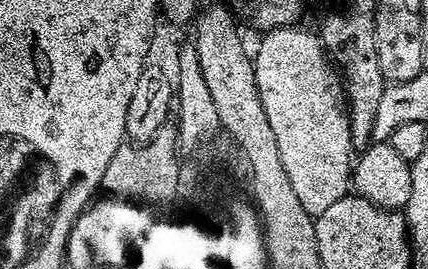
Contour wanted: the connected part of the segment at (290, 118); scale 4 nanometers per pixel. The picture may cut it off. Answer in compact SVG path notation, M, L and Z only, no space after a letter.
M292 26L264 33L253 63L261 102L277 135L282 165L305 212L316 216L348 195L355 147L342 77L318 35L301 29Z

